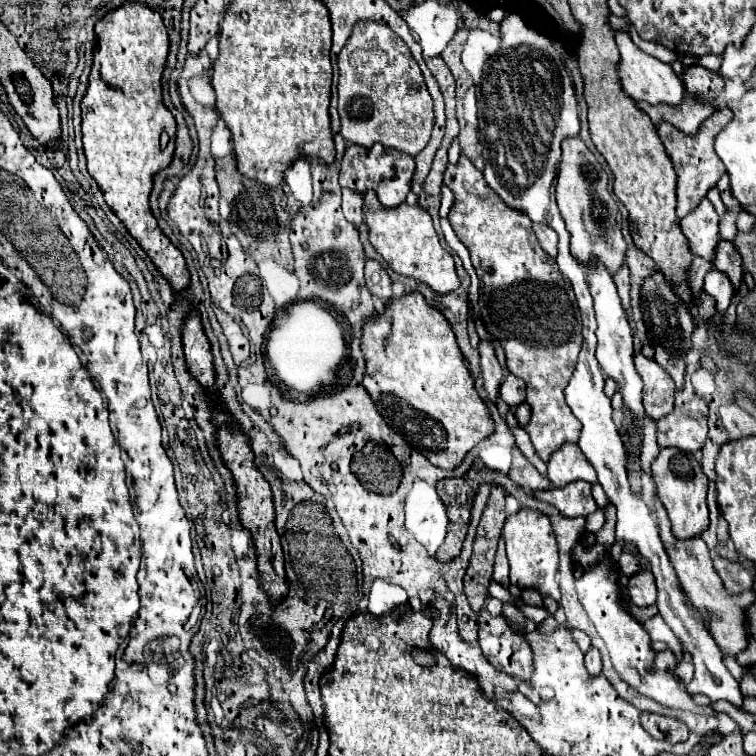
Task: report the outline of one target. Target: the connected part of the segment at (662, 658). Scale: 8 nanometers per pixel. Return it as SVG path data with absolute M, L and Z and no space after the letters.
M664 650L664 652L656 652L656 666L660 670L668 670L668 672L674 672L676 668L676 658L672 654L672 650Z

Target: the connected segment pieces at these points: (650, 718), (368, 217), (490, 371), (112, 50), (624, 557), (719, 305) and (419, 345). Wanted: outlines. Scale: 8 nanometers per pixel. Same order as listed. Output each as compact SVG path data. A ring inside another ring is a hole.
M642 712L642 726L658 740L668 740L672 744L684 742L688 738L688 728L684 722L676 718L668 718L662 714L652 714L652 712Z
M368 190L364 194L364 222L370 228L370 242L382 254L386 264L402 276L412 276L420 282L426 282L432 290L446 294L460 286L456 276L454 260L450 252L440 246L438 234L432 226L430 214L422 206L408 206L400 204L396 208L384 208L376 194Z
M480 342L478 350L480 350L480 376L484 378L484 390L488 392L490 402L496 404L498 390L500 390L500 384L502 384L502 376L506 372L498 364L498 360L494 356L494 346L490 342Z
M124 2L96 22L94 34L94 62L88 90L82 98L82 142L88 172L102 188L108 206L140 242L160 274L180 292L190 282L184 256L162 234L148 208L152 176L172 160L174 152L176 122L162 104L160 86L168 58L168 30L154 8Z
M623 552L618 561L619 569L629 577L641 571L640 563L636 556L634 553Z
M710 270L706 274L704 292L716 300L716 314L714 314L714 318L724 316L728 306L730 306L730 302L732 302L732 296L734 296L734 290L732 290L732 284L730 284L728 276L724 272L720 272L720 270Z
M408 292L400 298L392 298L384 306L384 312L376 312L372 320L364 320L360 348L366 360L362 386L368 390L378 412L396 434L414 446L414 450L424 454L434 466L444 470L456 468L480 440L494 432L490 412L474 390L474 380L464 366L464 356L456 344L448 320L432 308L420 292Z

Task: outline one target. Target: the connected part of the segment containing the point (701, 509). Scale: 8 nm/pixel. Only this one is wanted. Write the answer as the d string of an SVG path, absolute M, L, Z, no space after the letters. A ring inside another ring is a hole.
M664 448L660 450L658 458L652 464L654 482L658 488L658 498L662 500L668 518L672 522L672 534L680 540L694 538L708 528L708 506L706 506L706 492L708 492L708 478L704 476L700 462L678 448Z

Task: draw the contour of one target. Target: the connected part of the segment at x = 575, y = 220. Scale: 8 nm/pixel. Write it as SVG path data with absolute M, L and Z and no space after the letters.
M576 136L562 142L562 160L558 166L556 200L570 232L570 252L576 260L588 268L588 264L604 264L614 276L626 258L626 242L620 230L618 204L608 192L608 174L604 172L598 158L588 150L588 146Z

